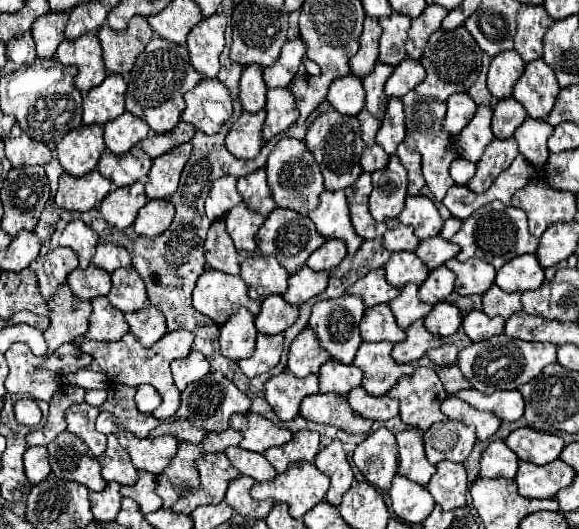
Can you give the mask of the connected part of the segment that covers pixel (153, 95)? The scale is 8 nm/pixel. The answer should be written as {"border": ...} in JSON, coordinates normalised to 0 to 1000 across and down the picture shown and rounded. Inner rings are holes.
{"border":[[[263,72],[252,95],[235,110],[225,136],[218,170],[218,208],[245,223],[269,253],[294,250],[307,231],[318,204],[318,174],[332,170],[349,155],[349,144],[332,129],[321,87],[294,83],[280,72]]]}

